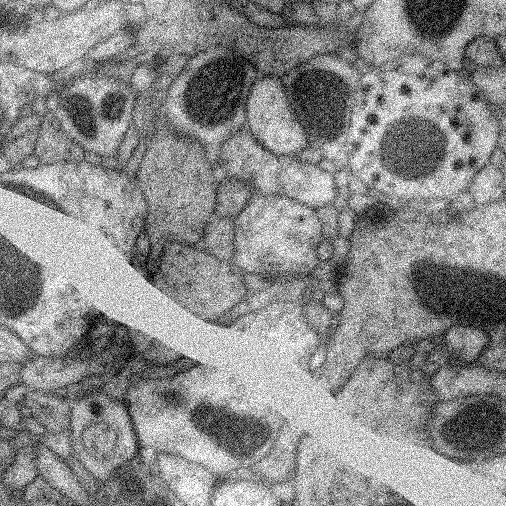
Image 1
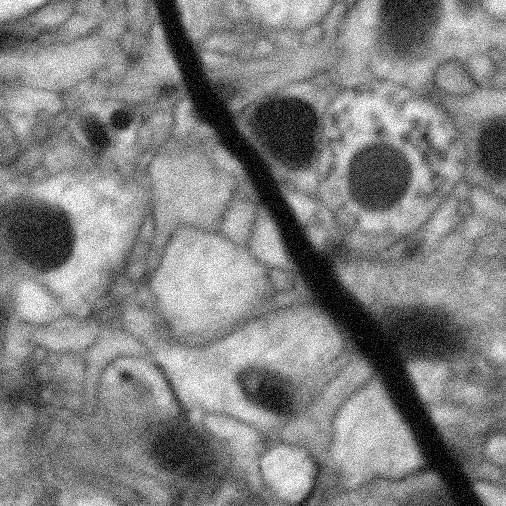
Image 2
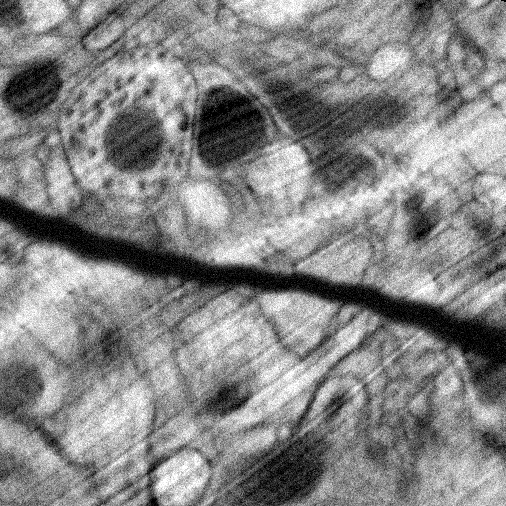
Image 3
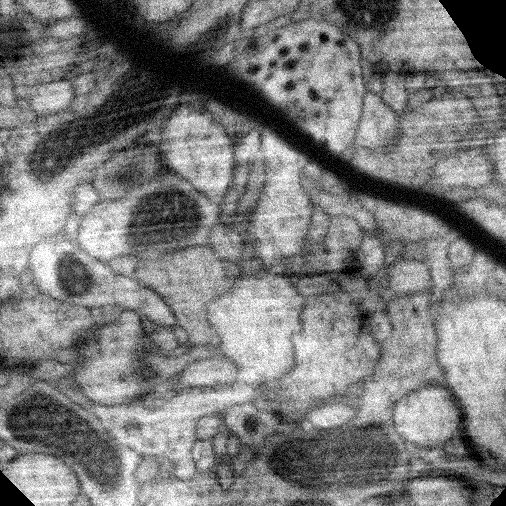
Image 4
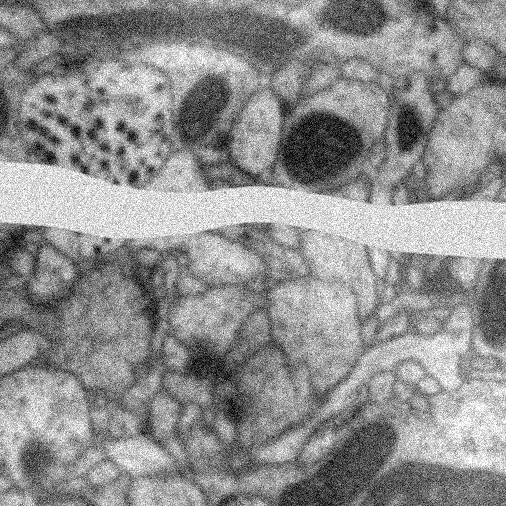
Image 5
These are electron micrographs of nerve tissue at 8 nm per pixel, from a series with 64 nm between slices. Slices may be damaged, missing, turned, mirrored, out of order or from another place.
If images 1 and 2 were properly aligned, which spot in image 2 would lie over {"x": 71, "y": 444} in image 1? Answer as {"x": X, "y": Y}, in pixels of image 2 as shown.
{"x": 97, "y": 417}

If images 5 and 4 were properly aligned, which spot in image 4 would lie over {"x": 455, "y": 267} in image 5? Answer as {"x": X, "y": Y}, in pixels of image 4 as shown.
{"x": 79, "y": 377}

